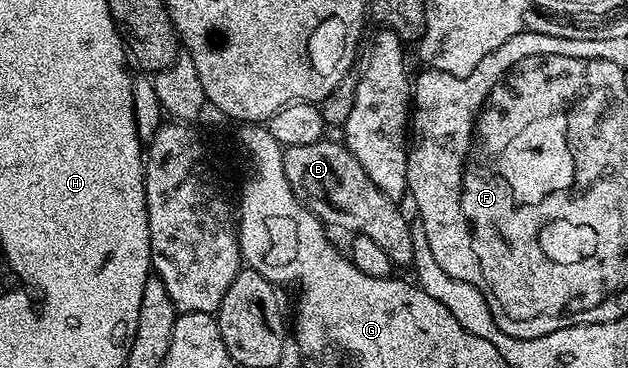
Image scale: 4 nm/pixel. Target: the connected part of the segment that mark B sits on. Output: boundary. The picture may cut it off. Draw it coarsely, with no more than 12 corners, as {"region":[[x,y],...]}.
{"region":[[330,137],[283,153],[289,189],[328,228],[413,264],[411,223]]}

